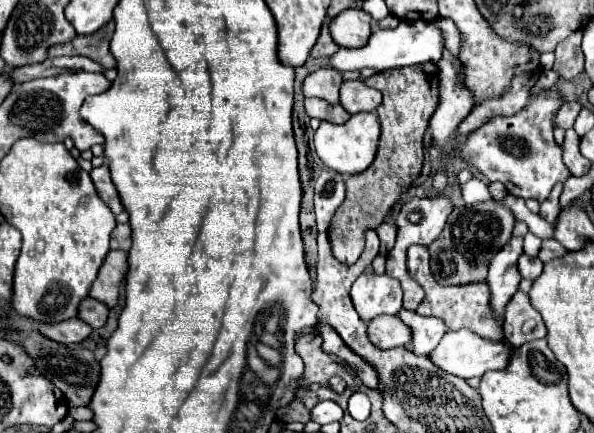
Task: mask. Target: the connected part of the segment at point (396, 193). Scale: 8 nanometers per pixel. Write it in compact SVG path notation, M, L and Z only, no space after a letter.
M435 63L411 65L391 71L379 71L365 79L365 85L383 93L383 103L377 107L381 121L381 139L375 163L371 163L367 171L347 177L347 199L337 209L327 231L333 255L341 263L353 265L359 259L365 247L365 231L381 225L393 203L401 197L403 191L411 187L411 181L421 173L423 133L439 103L439 77L435 66Z

